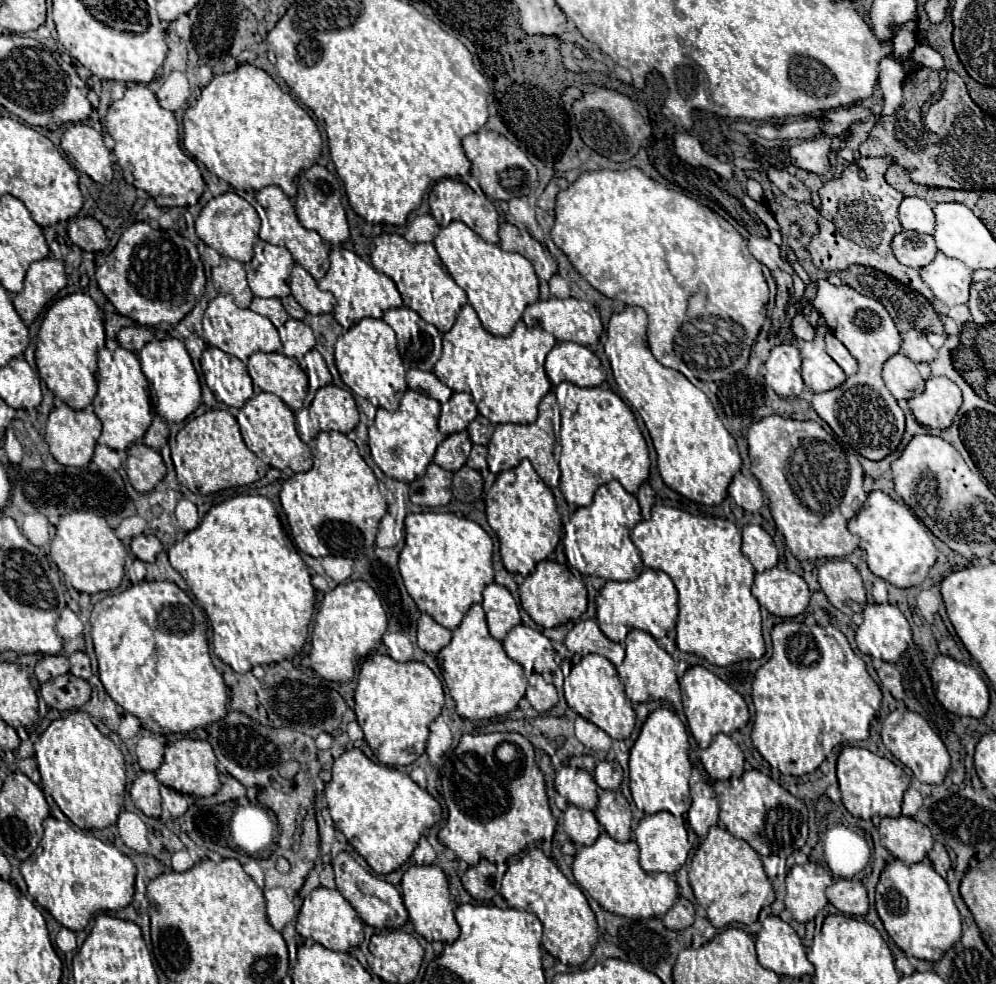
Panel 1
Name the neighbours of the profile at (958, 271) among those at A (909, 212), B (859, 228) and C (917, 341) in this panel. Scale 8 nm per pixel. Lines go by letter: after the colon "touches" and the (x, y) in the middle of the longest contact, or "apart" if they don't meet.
A: apart
B: touches (926, 284)
C: apart

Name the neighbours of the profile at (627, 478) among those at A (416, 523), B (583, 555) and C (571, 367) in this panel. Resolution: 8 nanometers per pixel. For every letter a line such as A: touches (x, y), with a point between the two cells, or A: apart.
A: apart
B: touches (601, 485)
C: touches (577, 385)

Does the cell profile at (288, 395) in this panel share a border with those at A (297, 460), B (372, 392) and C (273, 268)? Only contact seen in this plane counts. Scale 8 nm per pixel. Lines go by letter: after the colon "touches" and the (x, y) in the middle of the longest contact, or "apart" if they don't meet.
A: touches (279, 398)
B: apart
C: apart

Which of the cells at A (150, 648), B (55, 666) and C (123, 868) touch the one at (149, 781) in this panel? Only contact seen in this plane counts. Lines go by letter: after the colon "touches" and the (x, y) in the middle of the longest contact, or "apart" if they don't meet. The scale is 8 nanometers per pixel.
A: apart
B: apart
C: apart

